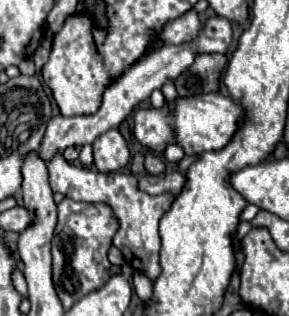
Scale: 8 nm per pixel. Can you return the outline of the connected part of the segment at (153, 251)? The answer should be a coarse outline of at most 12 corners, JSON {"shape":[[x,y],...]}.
{"shape":[[48,162],[52,192],[100,200],[120,220],[114,246],[160,276],[158,222],[174,196],[136,192],[132,174]]}

